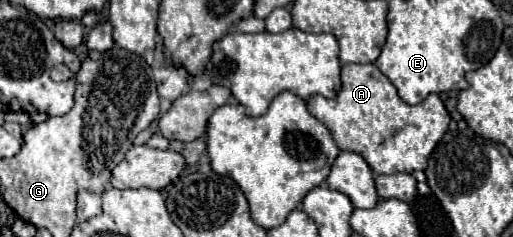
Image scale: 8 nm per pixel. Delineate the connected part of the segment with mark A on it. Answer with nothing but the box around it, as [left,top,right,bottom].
[307,63,449,173]

